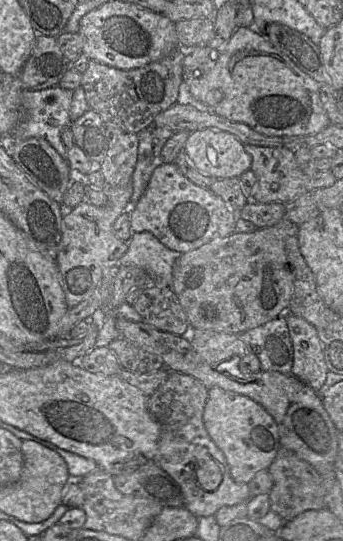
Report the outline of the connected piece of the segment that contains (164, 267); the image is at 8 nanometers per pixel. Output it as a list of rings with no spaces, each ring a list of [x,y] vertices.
[[[132,232],[126,252],[118,261],[118,266],[136,266],[144,269],[156,284],[167,284],[172,288],[172,272],[175,260],[180,252],[162,244],[151,232]]]

